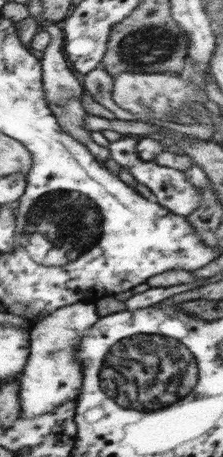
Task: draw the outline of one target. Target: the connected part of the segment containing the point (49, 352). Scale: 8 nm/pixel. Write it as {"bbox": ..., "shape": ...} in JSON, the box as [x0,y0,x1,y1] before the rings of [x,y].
{"bbox":[18,301,100,418],"shape":[[[86,301],[61,307],[48,314],[30,329],[30,349],[26,365],[18,375],[21,415],[27,418],[51,412],[64,401],[76,400],[83,385],[83,369],[75,356],[79,339],[100,319],[95,304]]]}

